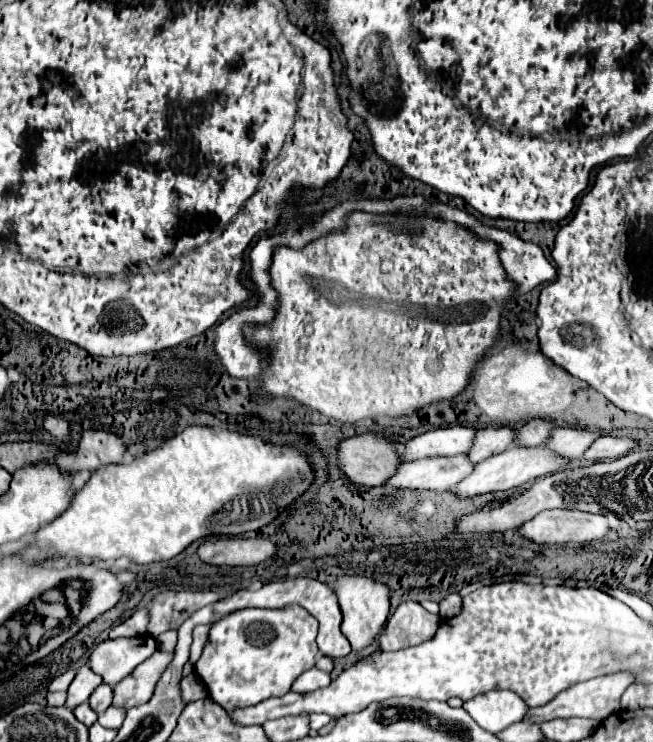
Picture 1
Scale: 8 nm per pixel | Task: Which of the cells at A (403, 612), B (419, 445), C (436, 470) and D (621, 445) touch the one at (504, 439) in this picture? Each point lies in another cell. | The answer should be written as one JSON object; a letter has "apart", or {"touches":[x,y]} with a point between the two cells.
{"A":"apart","B":{"touches":[473,441]},"C":{"touches":[470,458]},"D":"apart"}

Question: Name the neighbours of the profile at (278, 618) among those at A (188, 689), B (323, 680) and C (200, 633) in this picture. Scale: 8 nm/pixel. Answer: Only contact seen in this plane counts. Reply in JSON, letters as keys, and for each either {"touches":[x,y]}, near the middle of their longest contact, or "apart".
{"A":{"touches":[202,683]},"B":{"touches":[300,675]},"C":{"touches":[205,645]}}

